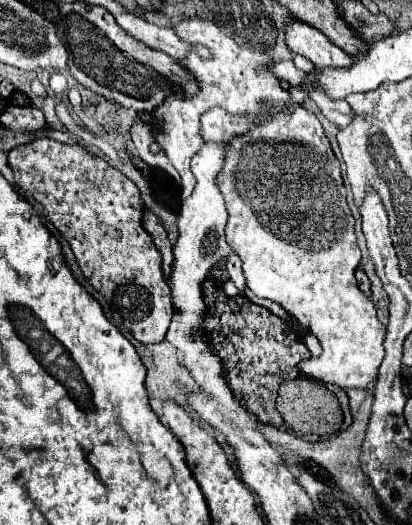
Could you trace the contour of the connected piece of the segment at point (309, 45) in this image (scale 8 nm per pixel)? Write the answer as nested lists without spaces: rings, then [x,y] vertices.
[[[301,21],[287,25],[287,45],[293,53],[313,61],[315,69],[345,69],[353,61],[353,57],[333,45],[319,29]]]

